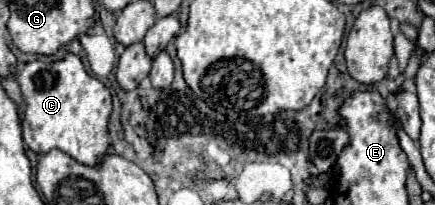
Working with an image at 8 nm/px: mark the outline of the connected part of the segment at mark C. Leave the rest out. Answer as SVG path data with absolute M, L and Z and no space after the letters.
M67 52L57 62L33 60L21 68L19 86L27 102L27 110L21 120L23 140L35 154L59 148L81 164L95 166L103 160L111 146L107 134L109 114L113 110L111 94L103 82L85 70L79 56Z

